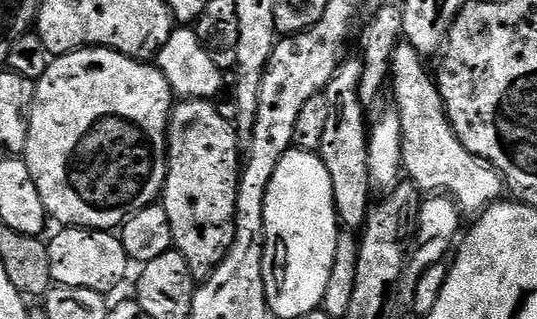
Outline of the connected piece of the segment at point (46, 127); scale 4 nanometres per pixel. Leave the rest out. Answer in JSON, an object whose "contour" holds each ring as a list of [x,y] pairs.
{"contour":[[[94,46],[92,48],[82,48],[80,50],[72,50],[70,54],[63,54],[54,57],[49,63],[47,72],[43,72],[43,76],[36,79],[33,87],[33,107],[29,110],[29,131],[27,132],[27,144],[25,145],[25,153],[23,160],[27,164],[27,168],[31,172],[31,176],[35,180],[35,188],[39,190],[39,196],[43,204],[45,205],[45,213],[50,219],[53,218],[57,224],[64,224],[69,228],[84,228],[87,230],[108,230],[112,231],[114,228],[120,227],[124,223],[125,219],[130,214],[134,214],[137,210],[142,210],[148,206],[154,205],[161,197],[161,189],[165,184],[165,151],[163,149],[165,145],[165,132],[169,129],[169,111],[173,109],[175,105],[175,95],[172,90],[169,89],[167,80],[162,76],[160,70],[157,69],[156,65],[150,64],[145,60],[138,60],[136,58],[128,58],[125,54],[120,54],[114,50],[107,50],[103,46]]]}

